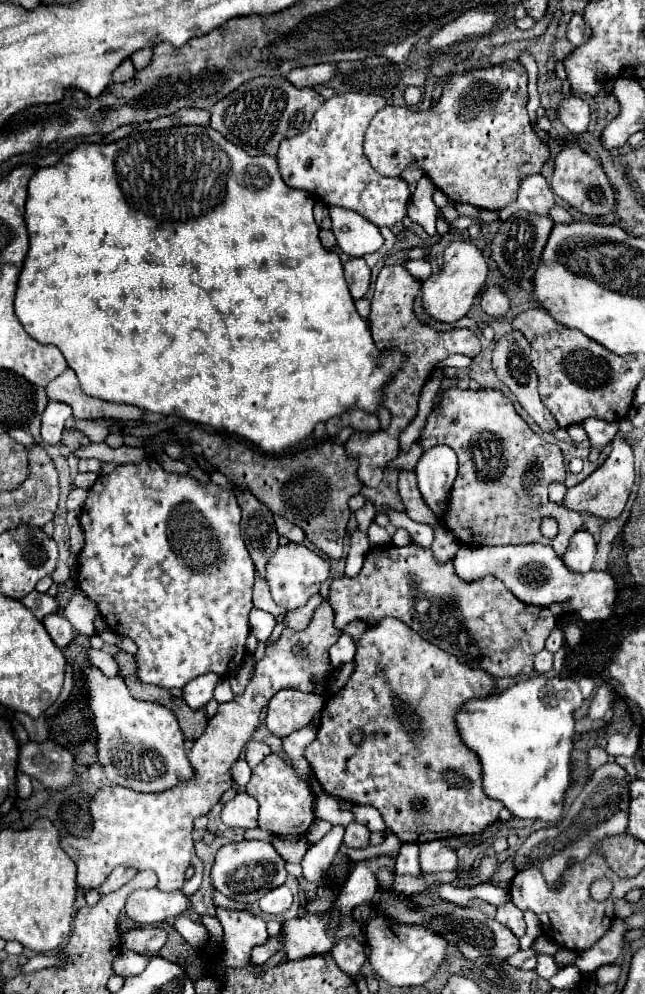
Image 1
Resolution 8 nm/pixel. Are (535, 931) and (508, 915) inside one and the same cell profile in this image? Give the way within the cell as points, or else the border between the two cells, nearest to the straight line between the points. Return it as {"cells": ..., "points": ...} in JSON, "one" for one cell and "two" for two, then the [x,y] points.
{"cells":"two","points":[[519,938],[522,938],[526,934],[527,929],[527,925],[524,919],[524,912]]}

